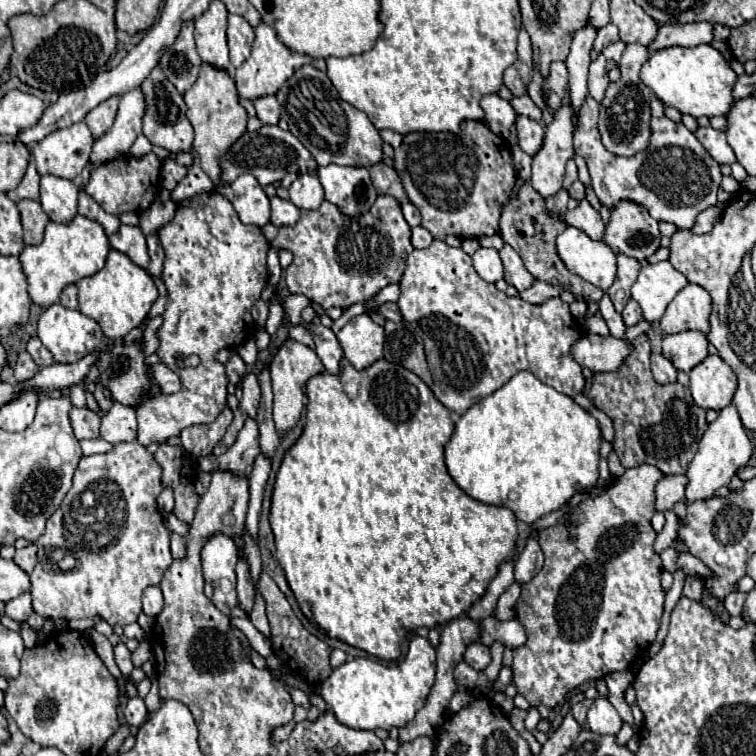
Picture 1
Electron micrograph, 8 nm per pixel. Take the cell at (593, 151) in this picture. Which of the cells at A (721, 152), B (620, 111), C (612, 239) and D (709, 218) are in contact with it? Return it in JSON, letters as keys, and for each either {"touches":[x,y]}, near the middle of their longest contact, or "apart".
{"A":{"touches":[705,149]},"B":{"touches":[611,151]},"C":{"touches":[636,203]},"D":{"touches":[698,215]}}

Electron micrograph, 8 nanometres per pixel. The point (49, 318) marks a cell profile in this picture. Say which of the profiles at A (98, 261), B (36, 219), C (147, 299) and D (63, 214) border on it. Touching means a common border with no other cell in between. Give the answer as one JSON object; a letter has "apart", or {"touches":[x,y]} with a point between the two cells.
{"A":{"touches":[49,305]},"B":"apart","C":{"touches":[95,320]},"D":"apart"}

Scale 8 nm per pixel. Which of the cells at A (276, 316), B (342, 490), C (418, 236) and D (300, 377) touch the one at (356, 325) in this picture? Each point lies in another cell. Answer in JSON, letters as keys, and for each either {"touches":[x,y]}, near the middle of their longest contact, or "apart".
{"A":"apart","B":{"touches":[359,369]},"C":"apart","D":"apart"}

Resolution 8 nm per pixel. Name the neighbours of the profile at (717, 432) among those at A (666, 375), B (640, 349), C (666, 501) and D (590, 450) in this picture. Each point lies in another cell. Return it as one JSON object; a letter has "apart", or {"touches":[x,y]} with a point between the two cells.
{"A":"apart","B":{"touches":[697,448]},"C":{"touches":[686,486]},"D":"apart"}

